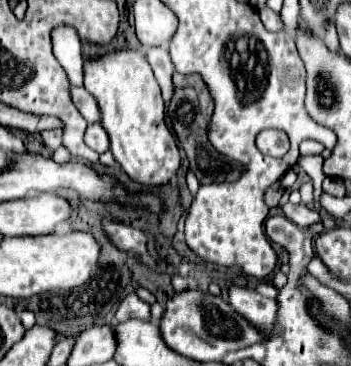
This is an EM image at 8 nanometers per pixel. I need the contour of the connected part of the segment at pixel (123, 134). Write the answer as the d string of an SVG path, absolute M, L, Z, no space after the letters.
M121 49L107 55L101 55L97 59L85 59L83 61L83 87L97 99L99 111L101 111L101 125L109 135L111 151L121 165L121 169L137 183L143 185L163 185L167 183L179 169L179 147L175 137L165 125L165 103L161 99L161 89L157 85L157 79L145 59L143 51L133 49Z

